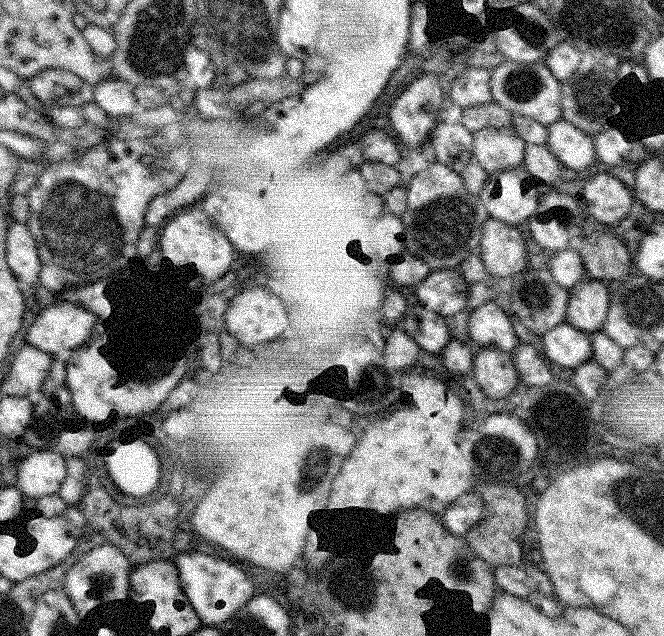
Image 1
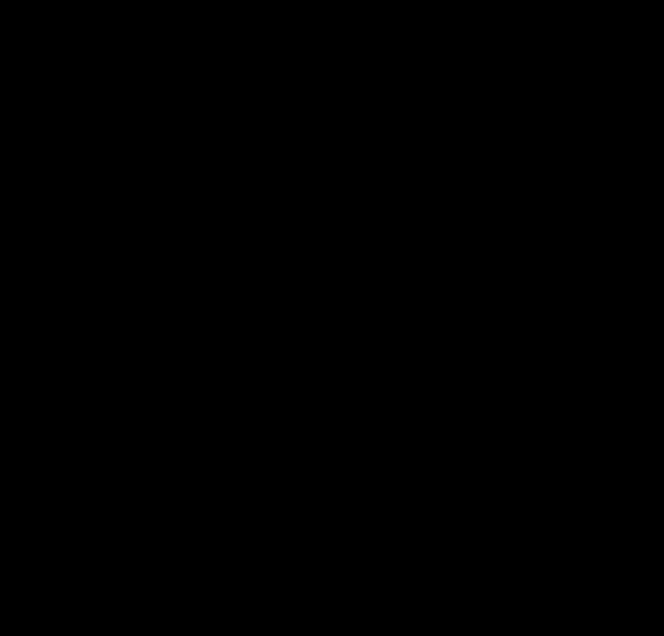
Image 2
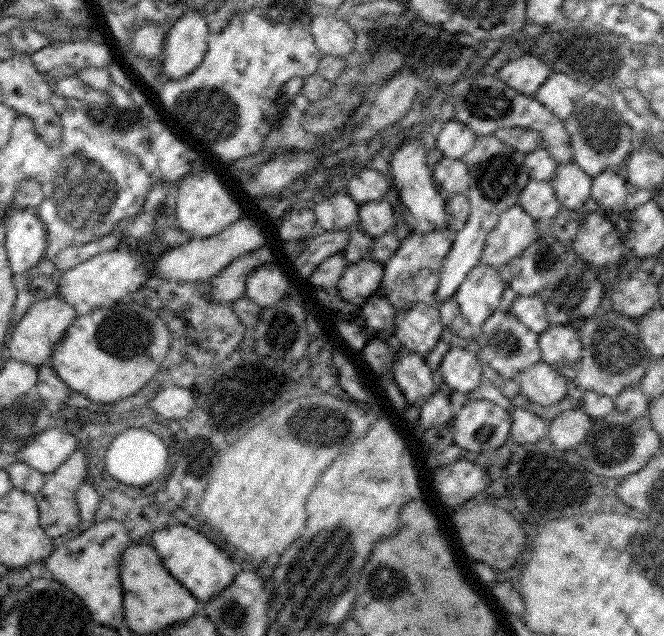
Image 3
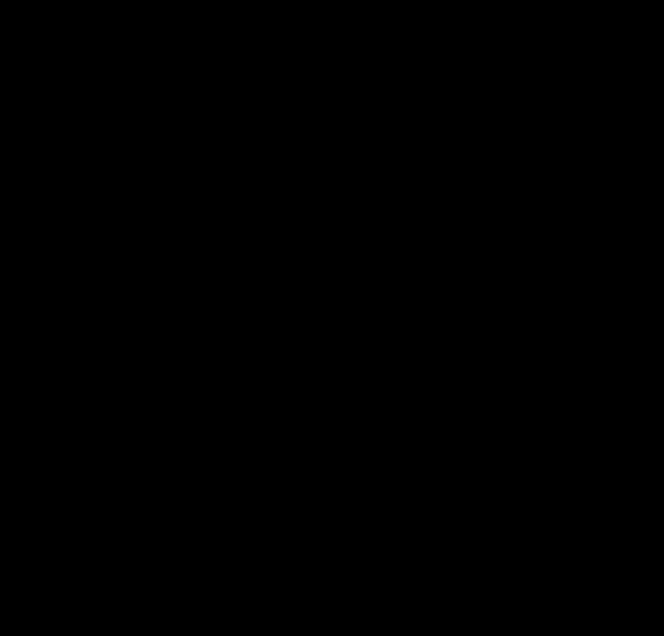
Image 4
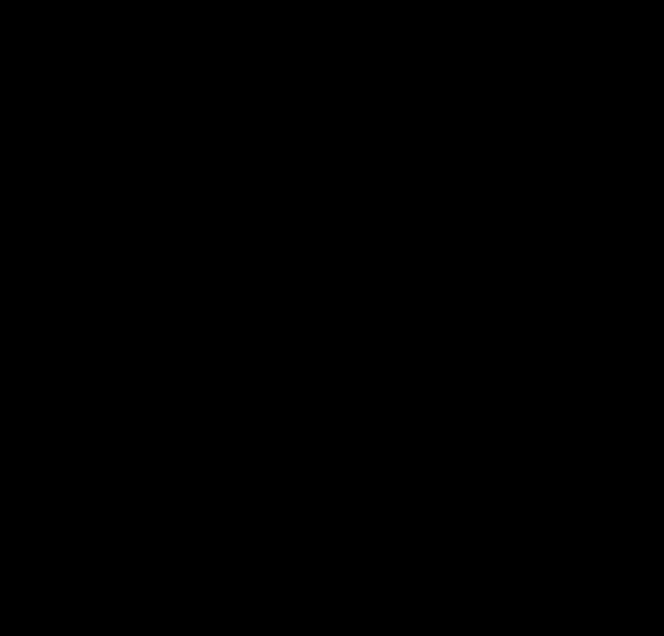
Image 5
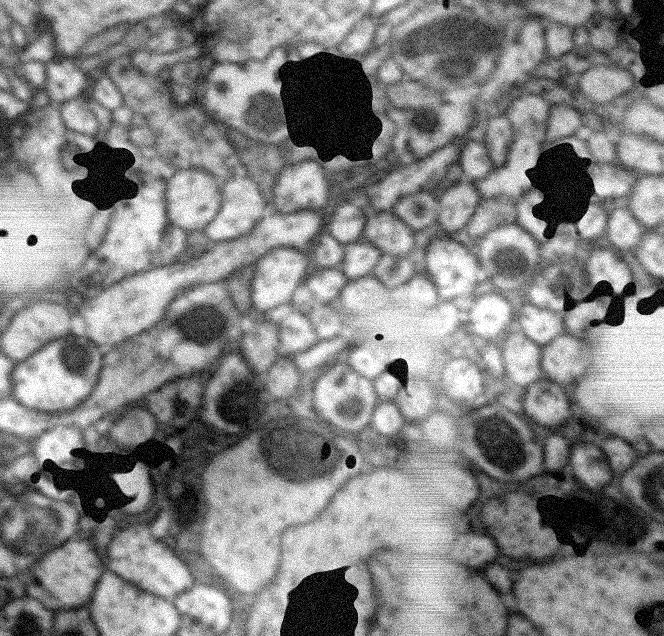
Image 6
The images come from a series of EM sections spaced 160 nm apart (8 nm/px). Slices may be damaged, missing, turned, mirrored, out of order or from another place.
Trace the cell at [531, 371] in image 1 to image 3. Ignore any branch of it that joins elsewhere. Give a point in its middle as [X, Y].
[527, 428]

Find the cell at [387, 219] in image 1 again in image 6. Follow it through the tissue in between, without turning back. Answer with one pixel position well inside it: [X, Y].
[365, 297]

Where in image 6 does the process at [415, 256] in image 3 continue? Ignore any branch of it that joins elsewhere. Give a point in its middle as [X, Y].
[418, 296]

